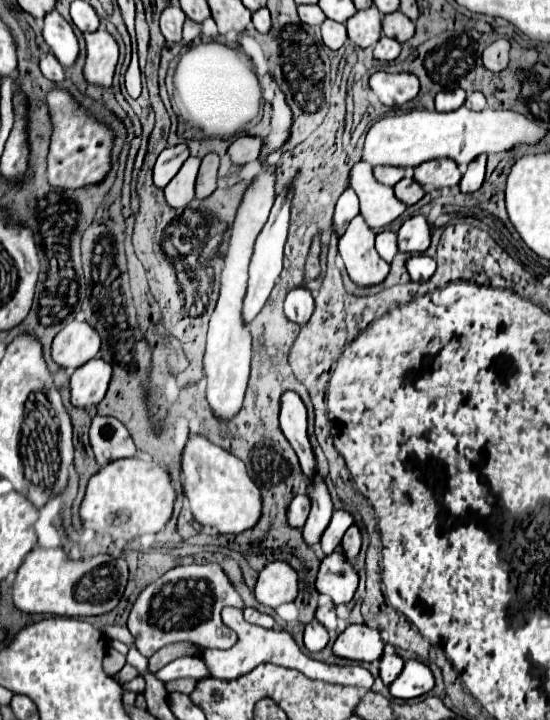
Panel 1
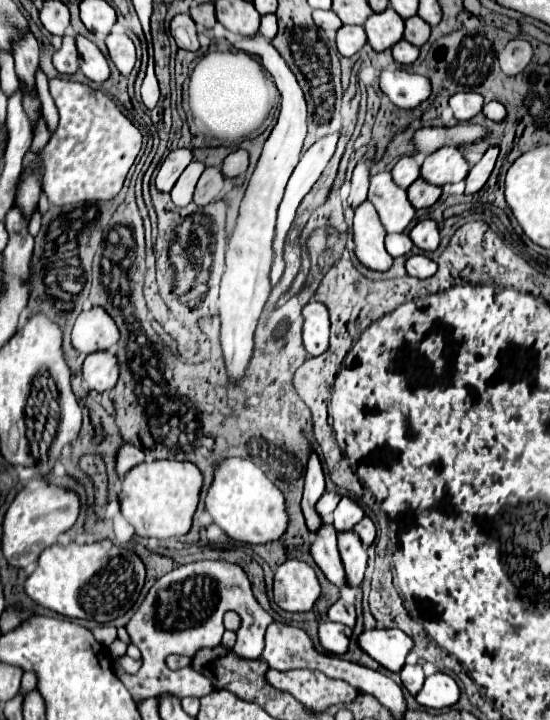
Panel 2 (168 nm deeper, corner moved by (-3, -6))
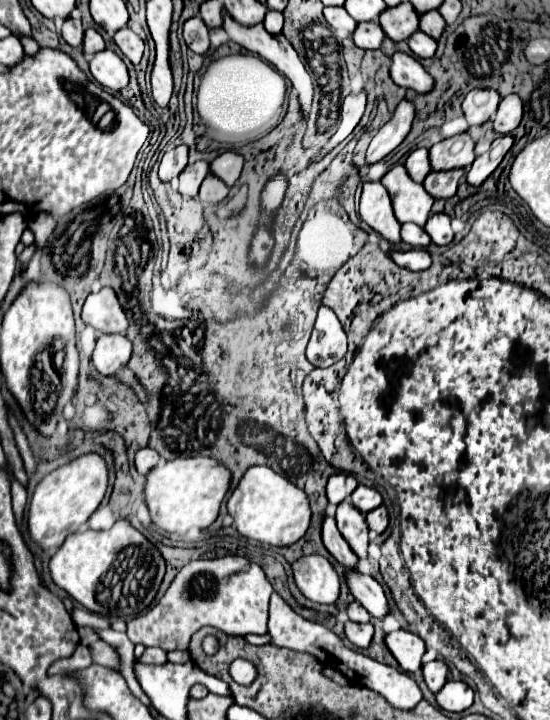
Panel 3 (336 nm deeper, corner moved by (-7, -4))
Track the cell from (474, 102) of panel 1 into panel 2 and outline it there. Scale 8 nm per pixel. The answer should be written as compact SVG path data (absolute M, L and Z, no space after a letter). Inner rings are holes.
M486 102L482 114L484 114L486 118L494 120L494 122L504 122L506 116L508 116L508 110L506 110L506 106L504 106L502 102Z

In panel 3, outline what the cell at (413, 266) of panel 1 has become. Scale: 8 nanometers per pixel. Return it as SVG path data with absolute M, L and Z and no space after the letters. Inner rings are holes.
M408 250L408 252L392 252L390 258L402 266L402 268L408 268L408 270L414 270L414 272L420 272L420 270L428 270L432 266L432 258L426 250Z

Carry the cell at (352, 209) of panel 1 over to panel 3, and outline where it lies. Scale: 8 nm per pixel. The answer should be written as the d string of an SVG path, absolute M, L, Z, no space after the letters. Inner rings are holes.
M402 100L392 114L390 122L386 122L378 134L372 138L368 152L366 152L366 164L376 164L384 160L410 132L410 124L414 118L414 106L406 100Z

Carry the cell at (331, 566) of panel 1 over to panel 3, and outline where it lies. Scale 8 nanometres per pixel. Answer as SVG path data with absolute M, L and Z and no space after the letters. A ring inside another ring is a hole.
M344 500L336 508L336 522L338 522L340 534L350 544L352 552L360 560L366 560L368 558L368 554L366 554L366 550L368 550L368 526L366 526L364 514L360 514L348 500Z

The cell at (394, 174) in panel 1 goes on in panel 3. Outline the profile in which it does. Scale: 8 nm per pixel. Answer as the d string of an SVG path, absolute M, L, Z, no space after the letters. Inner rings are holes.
M418 148L414 150L408 160L406 160L406 170L410 174L410 178L418 184L422 184L422 180L426 178L426 174L430 172L430 162L428 162L428 150L426 148Z

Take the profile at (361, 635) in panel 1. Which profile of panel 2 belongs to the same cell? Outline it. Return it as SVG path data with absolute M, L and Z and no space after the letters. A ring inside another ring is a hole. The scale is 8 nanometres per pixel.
M366 630L358 638L360 648L390 672L400 672L414 642L402 630Z

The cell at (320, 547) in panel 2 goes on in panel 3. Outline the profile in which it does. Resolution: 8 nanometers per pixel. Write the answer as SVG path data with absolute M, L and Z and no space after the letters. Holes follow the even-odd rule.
M344 570L346 584L352 596L376 618L384 618L388 612L388 600L382 586L370 576L358 570Z

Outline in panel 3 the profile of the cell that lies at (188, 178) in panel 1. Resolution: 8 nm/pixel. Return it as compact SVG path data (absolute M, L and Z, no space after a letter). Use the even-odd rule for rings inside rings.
M200 160L200 162L188 164L182 170L182 174L180 174L180 186L178 186L180 194L184 194L184 196L196 196L202 180L206 178L206 174L208 174L208 162Z

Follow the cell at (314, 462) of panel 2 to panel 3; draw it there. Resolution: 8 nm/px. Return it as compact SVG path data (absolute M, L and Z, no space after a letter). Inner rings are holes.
M324 516L322 522L322 542L326 546L326 550L346 568L356 568L358 558L354 558L354 552L350 552L350 546L346 544L346 540L342 538L342 534L336 528L336 520L332 516Z

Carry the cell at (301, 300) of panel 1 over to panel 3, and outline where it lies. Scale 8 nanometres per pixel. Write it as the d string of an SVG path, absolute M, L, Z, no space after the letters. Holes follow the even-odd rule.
M320 306L318 318L312 330L312 338L306 348L306 356L314 366L328 368L346 354L346 334L334 310Z

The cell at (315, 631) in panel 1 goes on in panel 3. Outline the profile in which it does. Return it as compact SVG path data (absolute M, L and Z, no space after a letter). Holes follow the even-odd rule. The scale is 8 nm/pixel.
M346 622L344 624L344 636L356 648L366 648L372 640L372 634L374 634L374 626L370 622L368 624L358 624L358 622Z

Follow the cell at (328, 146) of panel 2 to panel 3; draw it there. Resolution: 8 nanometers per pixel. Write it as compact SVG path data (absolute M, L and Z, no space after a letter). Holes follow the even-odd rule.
M360 92L356 96L348 96L342 104L342 114L340 114L340 126L338 130L334 132L334 136L320 148L320 152L310 160L310 164L318 164L320 160L324 160L324 156L328 152L332 152L340 142L344 142L352 132L354 128L358 126L362 114L364 114L364 106L366 106L366 94Z

